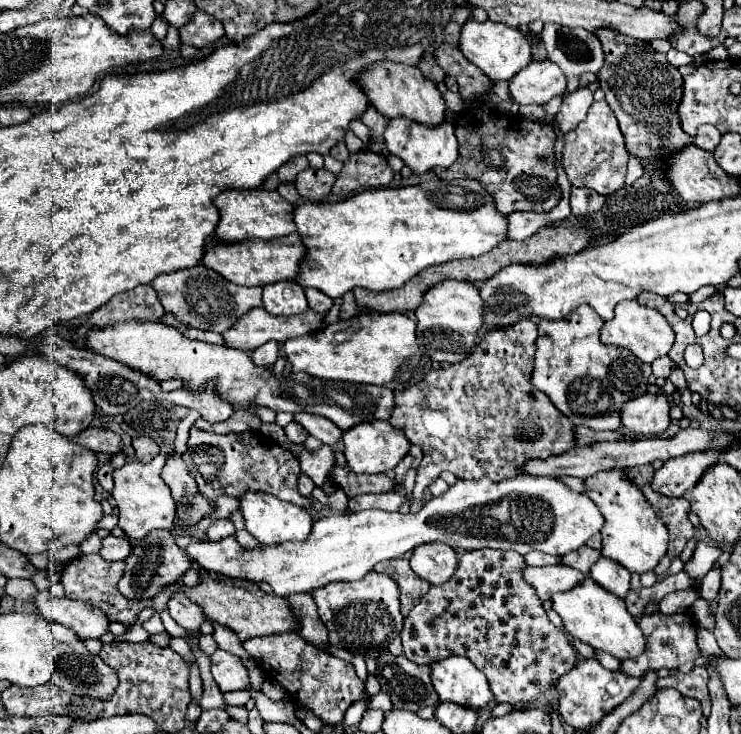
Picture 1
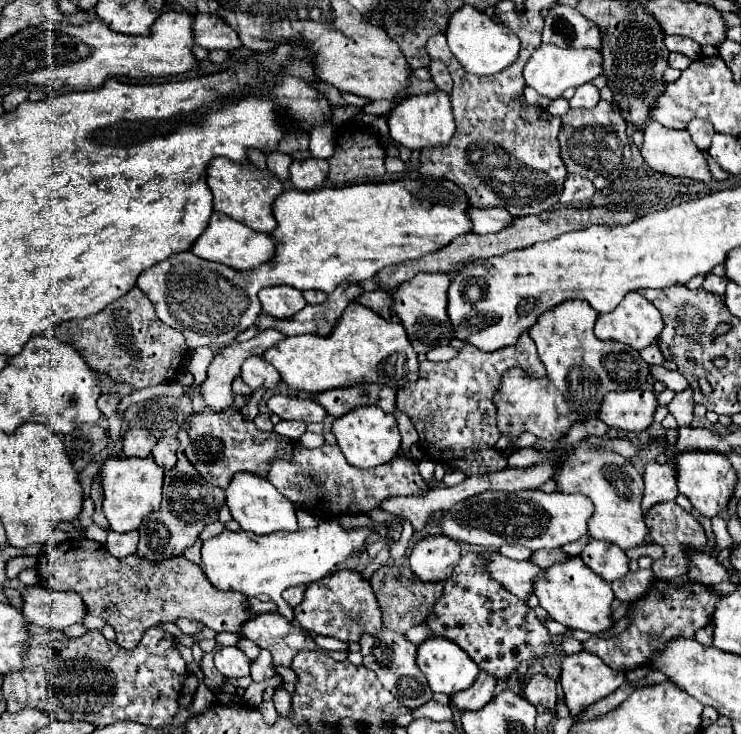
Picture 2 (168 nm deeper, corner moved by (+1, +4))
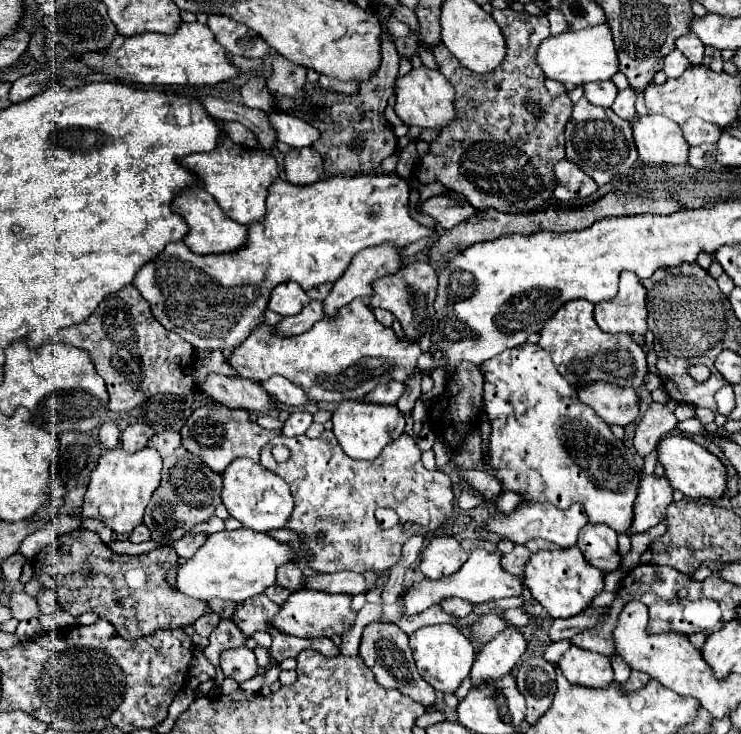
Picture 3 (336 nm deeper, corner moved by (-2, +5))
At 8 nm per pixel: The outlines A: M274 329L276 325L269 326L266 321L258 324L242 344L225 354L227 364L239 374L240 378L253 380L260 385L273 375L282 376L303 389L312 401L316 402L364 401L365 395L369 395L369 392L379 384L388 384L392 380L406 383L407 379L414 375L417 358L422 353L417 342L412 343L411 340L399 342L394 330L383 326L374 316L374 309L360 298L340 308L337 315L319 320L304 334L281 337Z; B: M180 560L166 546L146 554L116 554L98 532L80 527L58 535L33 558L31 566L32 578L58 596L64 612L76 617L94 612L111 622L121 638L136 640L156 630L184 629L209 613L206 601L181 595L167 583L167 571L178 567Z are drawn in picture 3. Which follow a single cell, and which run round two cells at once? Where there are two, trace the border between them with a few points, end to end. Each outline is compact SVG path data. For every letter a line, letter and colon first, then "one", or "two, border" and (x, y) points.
A: one
B: one

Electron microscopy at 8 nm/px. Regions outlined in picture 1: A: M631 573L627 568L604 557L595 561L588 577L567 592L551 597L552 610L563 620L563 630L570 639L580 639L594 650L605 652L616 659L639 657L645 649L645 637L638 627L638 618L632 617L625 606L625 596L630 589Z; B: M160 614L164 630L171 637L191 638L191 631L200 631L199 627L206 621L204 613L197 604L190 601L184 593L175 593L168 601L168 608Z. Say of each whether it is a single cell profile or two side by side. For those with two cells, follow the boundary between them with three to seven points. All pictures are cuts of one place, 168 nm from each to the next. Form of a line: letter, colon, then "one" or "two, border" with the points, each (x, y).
A: two, border (588, 576), (609, 592), (623, 599)
B: two, border (168, 608), (168, 613), (189, 632)

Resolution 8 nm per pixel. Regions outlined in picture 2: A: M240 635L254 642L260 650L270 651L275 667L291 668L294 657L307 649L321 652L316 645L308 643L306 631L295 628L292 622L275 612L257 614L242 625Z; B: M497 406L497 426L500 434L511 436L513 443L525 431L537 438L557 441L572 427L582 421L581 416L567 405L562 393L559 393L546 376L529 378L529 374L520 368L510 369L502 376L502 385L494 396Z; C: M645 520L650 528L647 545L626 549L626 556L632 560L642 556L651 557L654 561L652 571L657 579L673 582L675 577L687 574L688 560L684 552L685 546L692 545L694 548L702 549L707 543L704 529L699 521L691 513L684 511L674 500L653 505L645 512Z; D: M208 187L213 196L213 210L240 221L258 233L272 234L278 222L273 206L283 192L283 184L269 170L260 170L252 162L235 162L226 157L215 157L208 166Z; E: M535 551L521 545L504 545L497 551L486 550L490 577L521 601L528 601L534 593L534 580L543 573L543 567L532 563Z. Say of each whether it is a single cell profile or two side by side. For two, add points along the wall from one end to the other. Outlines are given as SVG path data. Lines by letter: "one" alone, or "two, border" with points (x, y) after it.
A: one
B: one
C: two, border (647, 544), (658, 543), (664, 550), (664, 555), (654, 561)
D: one
E: two, border (498, 551), (516, 560), (530, 560)

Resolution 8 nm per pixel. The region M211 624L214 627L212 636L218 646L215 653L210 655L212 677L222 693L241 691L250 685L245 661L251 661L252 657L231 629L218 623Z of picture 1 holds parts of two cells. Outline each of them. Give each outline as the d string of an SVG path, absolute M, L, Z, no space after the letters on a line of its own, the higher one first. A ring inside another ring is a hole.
M218 623L211 624L212 627L214 627L212 636L215 642L217 642L218 648L236 655L241 658L243 662L252 660L252 657L246 652L246 649L243 648L243 642L238 639L237 635L235 635L231 629L224 627L224 625L218 625Z
M218 648L210 655L211 674L220 692L241 691L250 685L247 666L241 658Z

